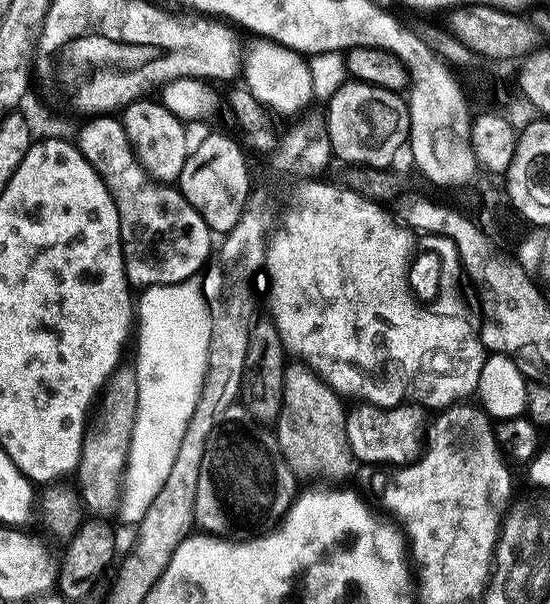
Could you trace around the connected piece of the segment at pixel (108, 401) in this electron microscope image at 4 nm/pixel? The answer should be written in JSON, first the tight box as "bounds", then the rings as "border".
{"bounds":[76,363,138,514],"border":[[[119,363],[100,392],[100,399],[92,412],[88,431],[82,437],[82,458],[78,462],[76,477],[80,487],[81,503],[94,514],[110,514],[120,499],[122,473],[132,442],[132,426],[138,409],[138,380],[129,363]]]}

